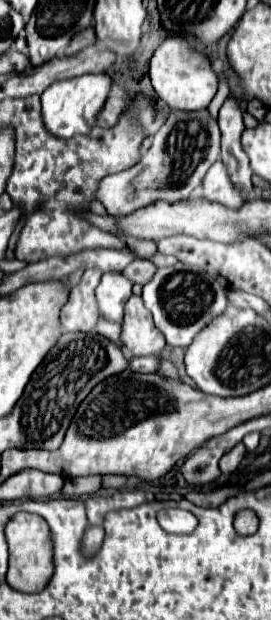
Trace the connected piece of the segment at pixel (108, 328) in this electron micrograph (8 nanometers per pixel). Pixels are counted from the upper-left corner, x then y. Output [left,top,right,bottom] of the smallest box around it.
[94,316,124,348]

